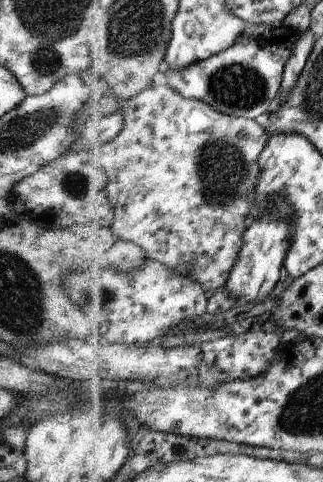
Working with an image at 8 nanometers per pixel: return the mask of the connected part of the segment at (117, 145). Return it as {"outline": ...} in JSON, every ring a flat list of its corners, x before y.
{"outline":[[154,83,142,94,127,100,124,109,126,117,124,130,114,140,106,143,100,150,95,151,101,155,100,162,109,174,109,195,116,213,112,226,114,232,119,237,134,241,140,247,144,247,150,259,159,260,172,268,178,269,181,273,186,273,198,279,206,287,208,294,211,293,211,290,217,291,226,288,232,271,241,257,241,250,245,245,245,234,252,222,250,216,254,214,255,201,259,198,258,187,263,175,260,157,271,141,268,130,254,119,226,114,215,109,206,101,186,98,186,95,178,92,170,84]]}

